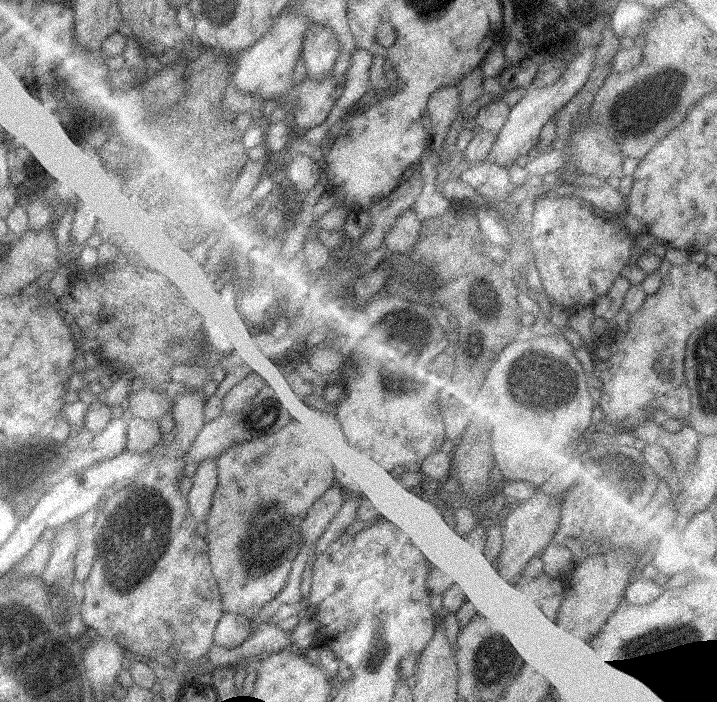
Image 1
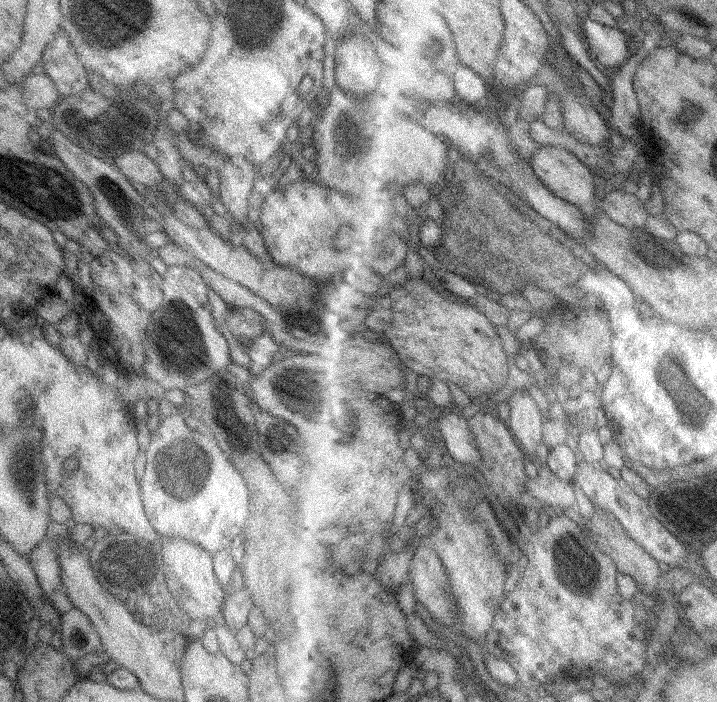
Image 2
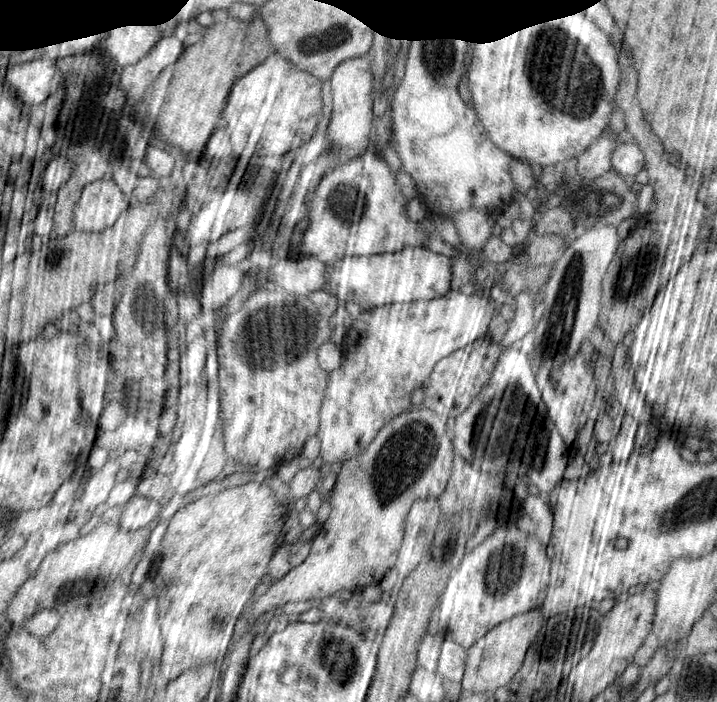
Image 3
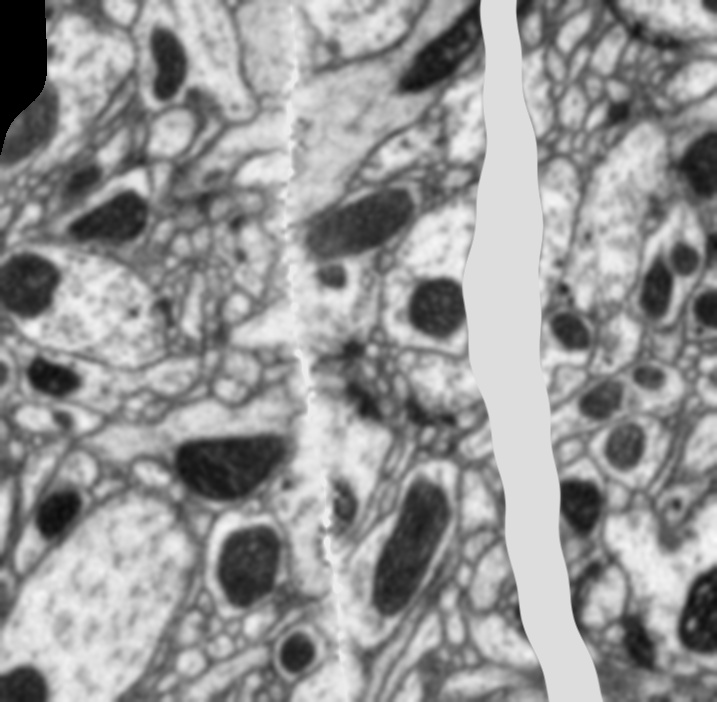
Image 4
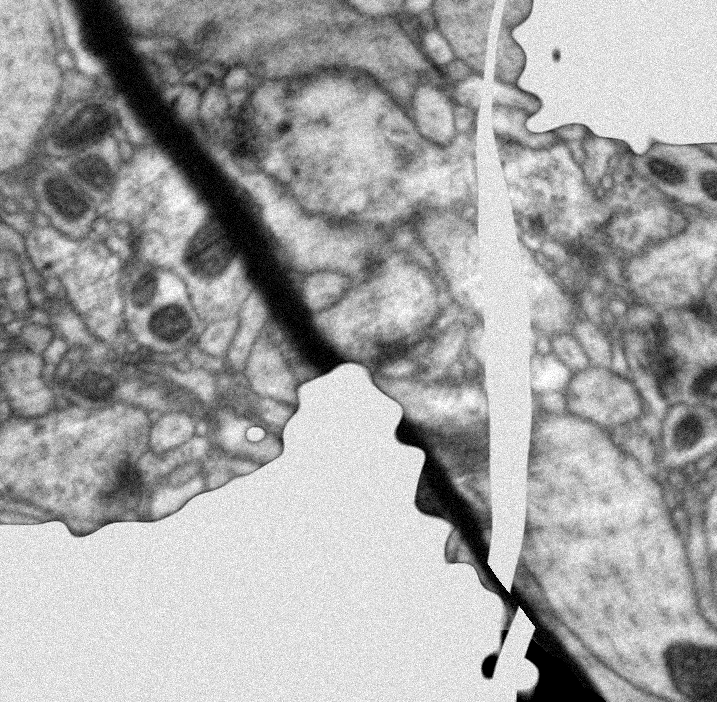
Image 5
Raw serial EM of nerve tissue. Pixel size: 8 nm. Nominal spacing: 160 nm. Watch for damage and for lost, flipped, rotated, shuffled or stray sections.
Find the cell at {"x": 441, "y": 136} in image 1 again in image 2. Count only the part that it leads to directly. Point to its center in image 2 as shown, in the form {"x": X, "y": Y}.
{"x": 236, "y": 179}

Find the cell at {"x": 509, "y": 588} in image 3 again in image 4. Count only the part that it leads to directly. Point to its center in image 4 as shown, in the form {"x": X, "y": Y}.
{"x": 633, "y": 451}

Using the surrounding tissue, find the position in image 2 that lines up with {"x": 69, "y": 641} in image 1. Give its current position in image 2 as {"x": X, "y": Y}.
{"x": 650, "y": 667}

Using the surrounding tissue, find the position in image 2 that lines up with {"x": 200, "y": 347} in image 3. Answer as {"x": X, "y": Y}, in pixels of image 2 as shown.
{"x": 496, "y": 306}

